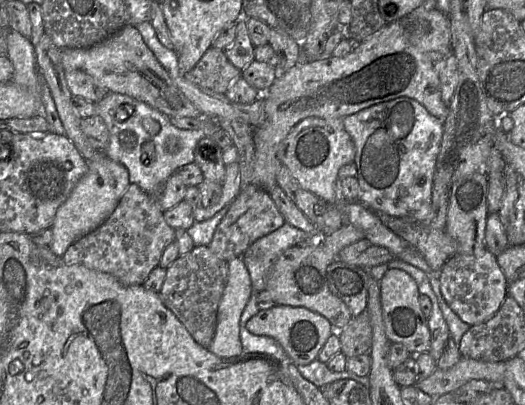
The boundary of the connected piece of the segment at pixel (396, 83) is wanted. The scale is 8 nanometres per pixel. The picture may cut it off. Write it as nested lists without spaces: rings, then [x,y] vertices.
[[[400,20],[387,23],[366,40],[354,44],[345,56],[298,62],[288,71],[279,73],[263,96],[265,120],[253,134],[255,165],[251,184],[264,189],[277,185],[277,173],[283,166],[277,157],[280,142],[305,118],[344,118],[399,97],[419,101],[432,115],[443,121],[449,111],[441,97],[436,62],[410,43]]]

